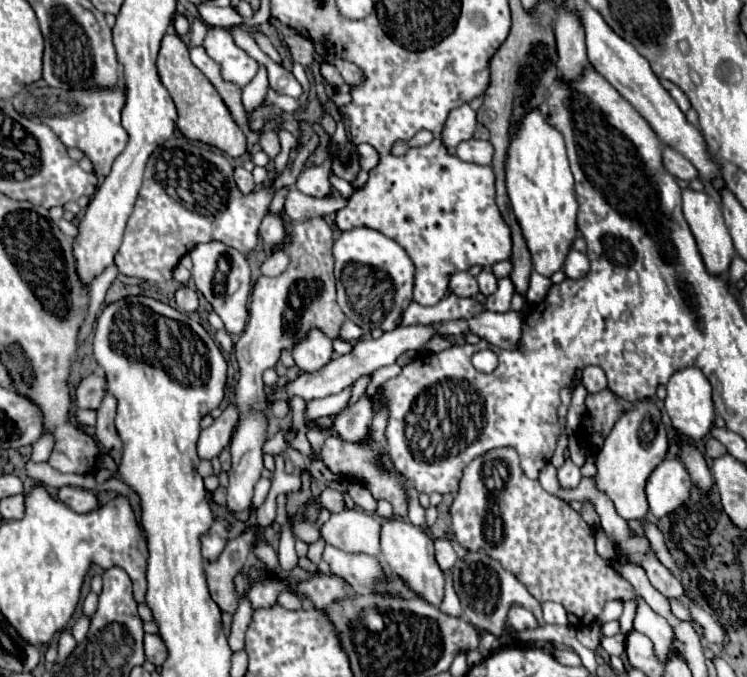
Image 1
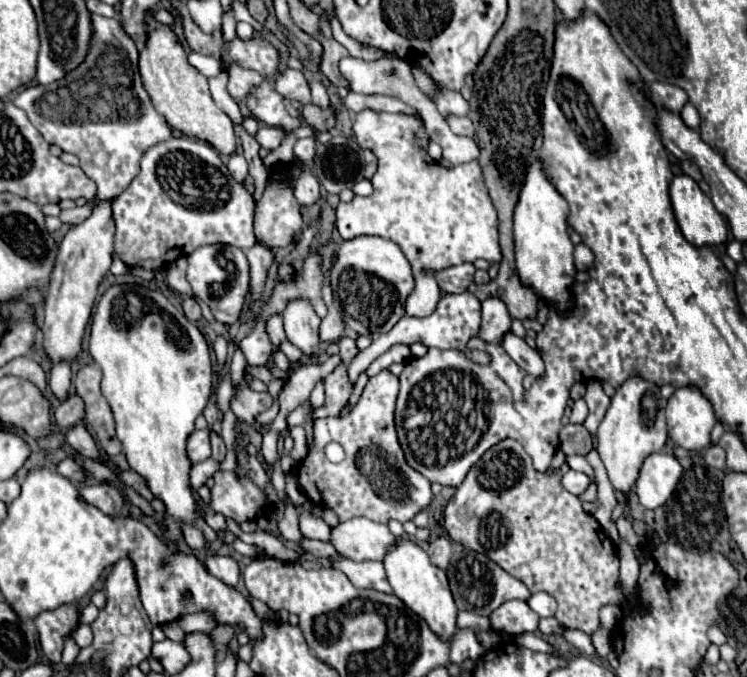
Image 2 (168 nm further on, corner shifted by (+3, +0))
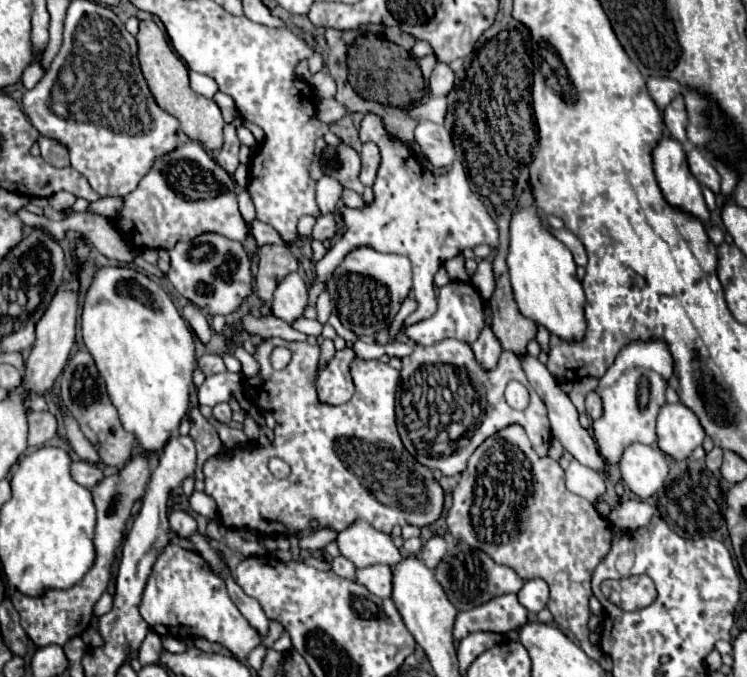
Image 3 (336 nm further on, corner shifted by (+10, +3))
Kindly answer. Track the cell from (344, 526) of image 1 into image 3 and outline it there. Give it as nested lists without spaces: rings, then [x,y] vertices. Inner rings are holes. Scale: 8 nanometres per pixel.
[[[356,520],[342,532],[338,532],[336,544],[356,568],[370,564],[396,564],[402,556],[394,546],[390,534],[376,530],[372,524],[364,520]]]

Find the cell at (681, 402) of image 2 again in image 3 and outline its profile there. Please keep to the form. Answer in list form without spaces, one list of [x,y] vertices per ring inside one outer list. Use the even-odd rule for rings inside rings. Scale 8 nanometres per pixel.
[[[682,402],[664,404],[660,408],[656,432],[660,450],[676,460],[688,458],[706,436],[698,416]]]

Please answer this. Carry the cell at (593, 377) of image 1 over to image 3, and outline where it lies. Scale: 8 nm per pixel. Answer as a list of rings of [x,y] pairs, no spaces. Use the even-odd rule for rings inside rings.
[[[590,392],[590,394],[586,396],[586,414],[588,414],[592,420],[600,418],[600,414],[602,414],[602,400],[600,400],[600,396],[598,396],[596,392]]]

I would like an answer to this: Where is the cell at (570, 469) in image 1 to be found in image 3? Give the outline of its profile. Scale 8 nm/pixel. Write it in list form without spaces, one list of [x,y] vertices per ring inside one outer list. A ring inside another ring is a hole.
[[[572,460],[570,466],[566,468],[566,488],[590,502],[598,500],[598,496],[604,494],[606,490],[604,478],[596,470],[582,466],[576,460]]]

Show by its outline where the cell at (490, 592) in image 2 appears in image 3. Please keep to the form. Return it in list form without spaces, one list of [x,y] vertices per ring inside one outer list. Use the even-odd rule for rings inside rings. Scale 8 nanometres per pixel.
[[[464,542],[456,544],[452,550],[446,552],[446,556],[442,558],[442,562],[436,568],[436,580],[442,584],[448,600],[460,612],[472,610],[502,594],[516,594],[524,586],[524,580],[512,568],[496,564],[488,554],[484,554],[482,550],[470,548]]]

